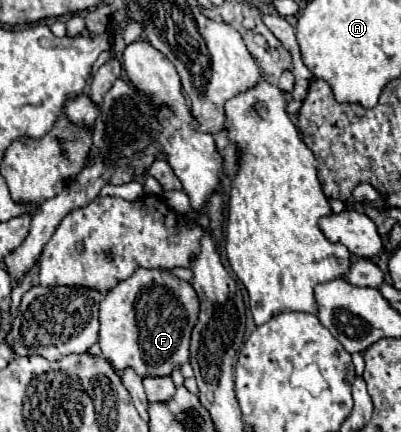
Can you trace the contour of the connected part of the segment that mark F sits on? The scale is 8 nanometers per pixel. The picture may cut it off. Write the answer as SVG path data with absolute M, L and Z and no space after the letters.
M134 271L128 279L120 281L108 291L100 305L100 347L102 355L114 365L116 371L132 367L140 377L144 375L170 375L172 369L188 361L188 343L194 321L198 317L198 297L188 281L174 277L170 271Z

